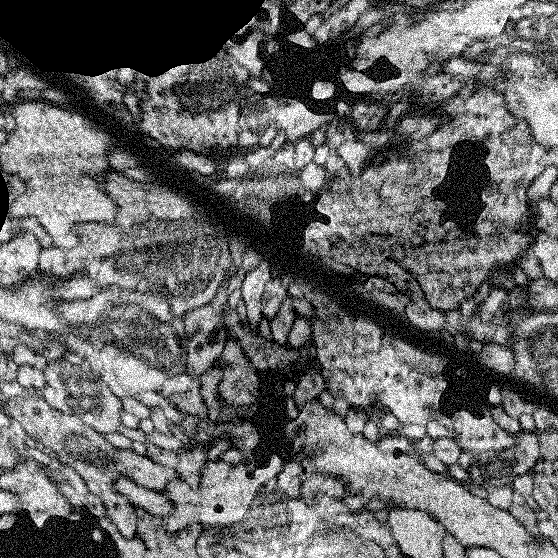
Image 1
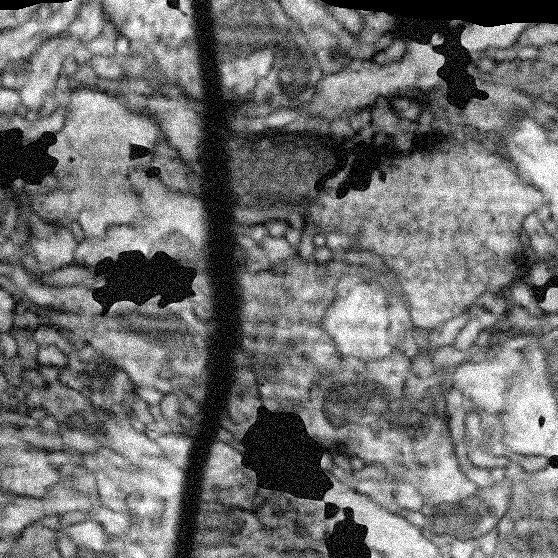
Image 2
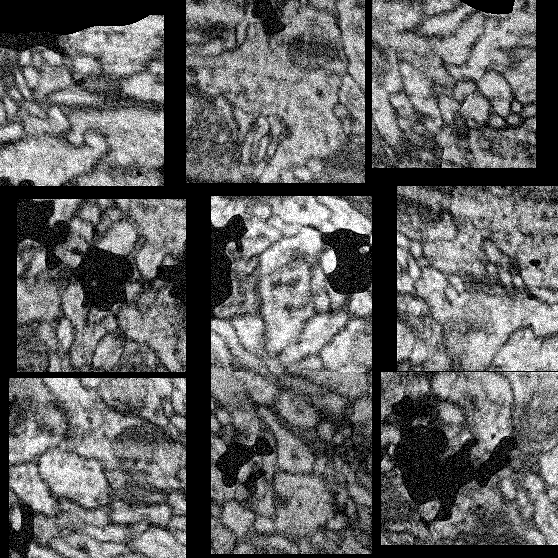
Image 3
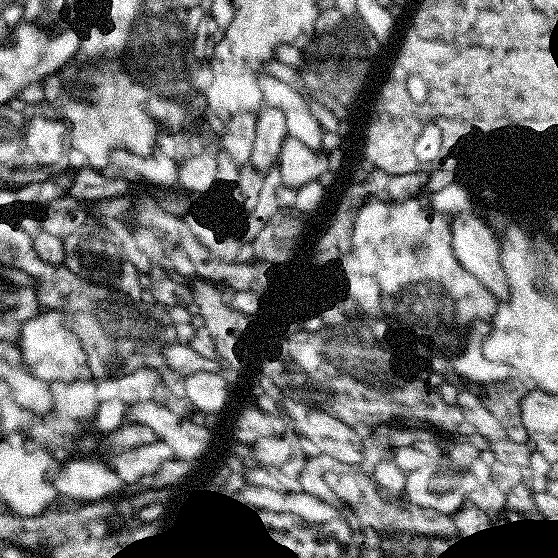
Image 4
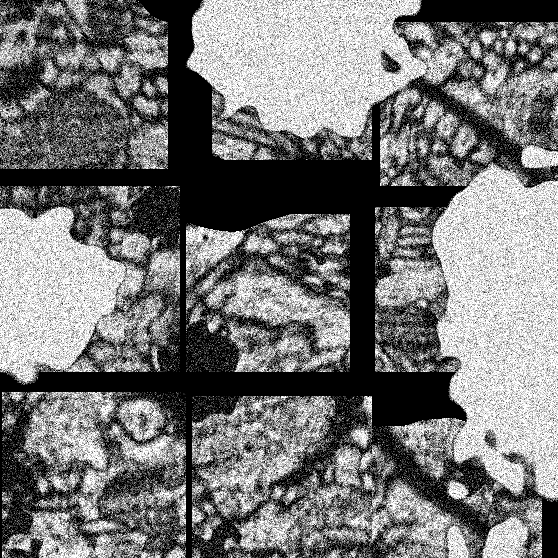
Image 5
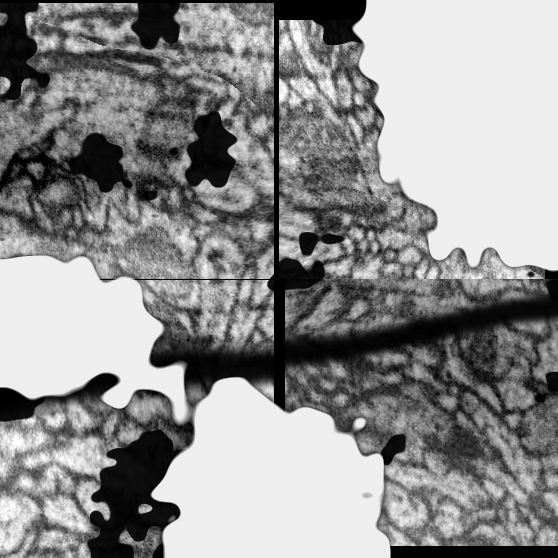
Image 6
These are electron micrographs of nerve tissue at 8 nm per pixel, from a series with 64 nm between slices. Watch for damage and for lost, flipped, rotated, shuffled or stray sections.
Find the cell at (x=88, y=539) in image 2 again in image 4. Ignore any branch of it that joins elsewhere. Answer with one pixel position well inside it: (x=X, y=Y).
(x=88, y=482)

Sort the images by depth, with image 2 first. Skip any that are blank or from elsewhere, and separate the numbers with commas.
2, 1, 5, 6, 3, 4

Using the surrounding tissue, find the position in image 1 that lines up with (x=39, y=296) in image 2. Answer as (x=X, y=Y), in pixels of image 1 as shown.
(x=9, y=314)

